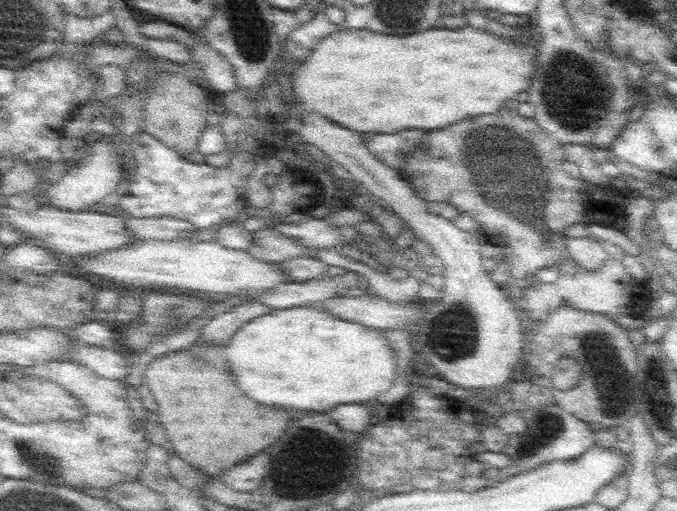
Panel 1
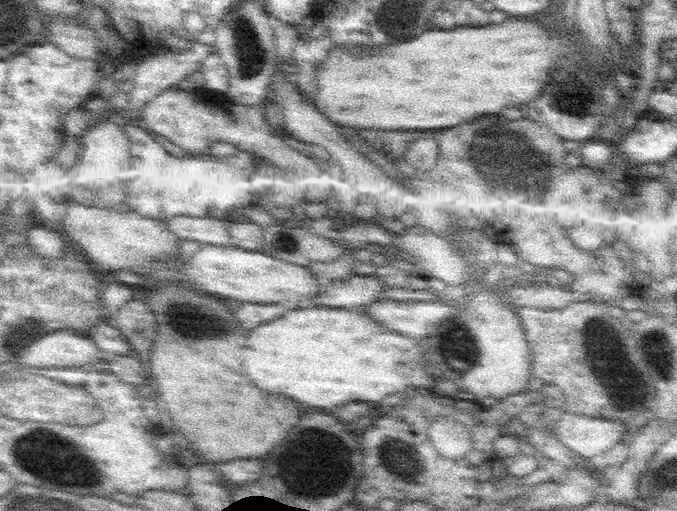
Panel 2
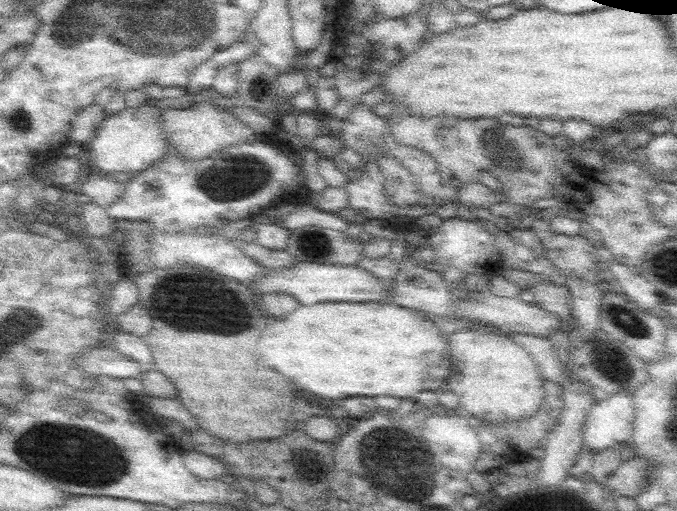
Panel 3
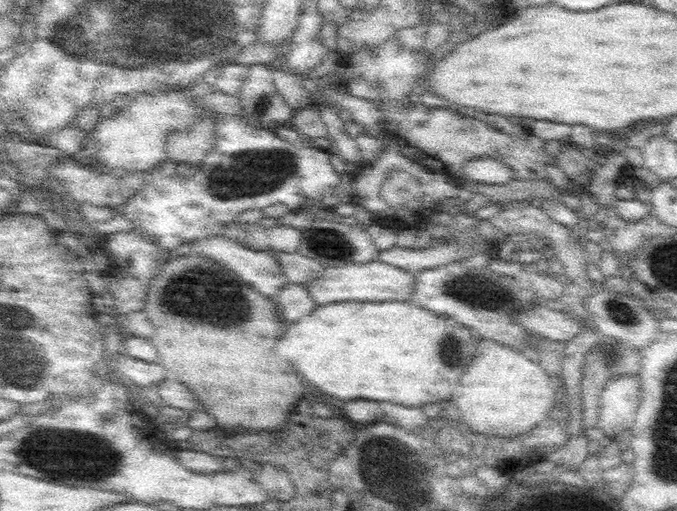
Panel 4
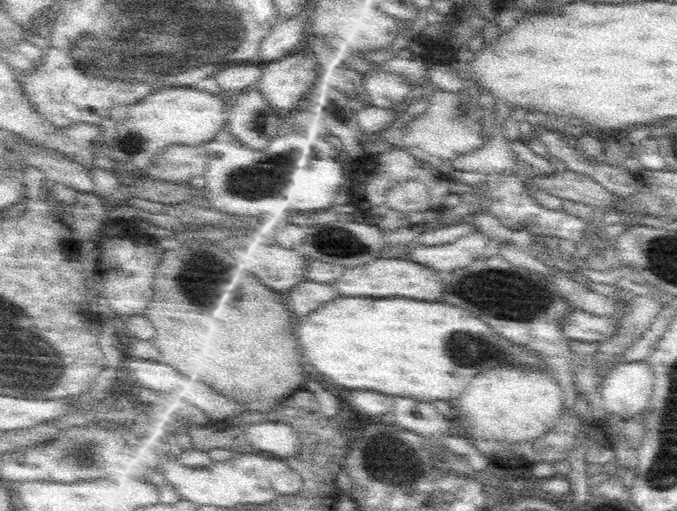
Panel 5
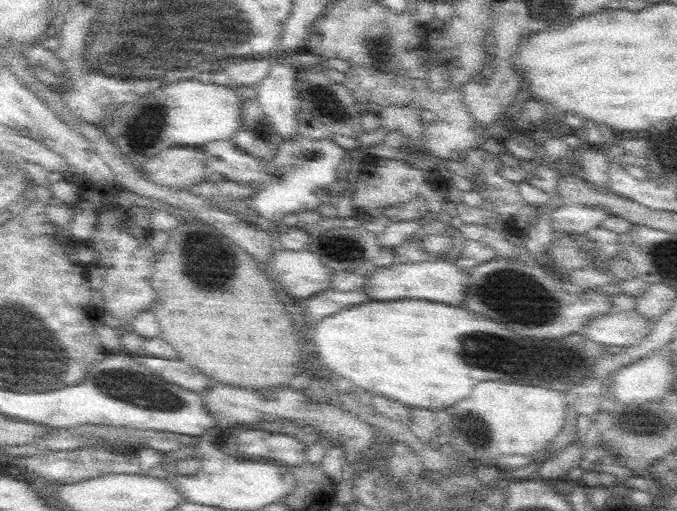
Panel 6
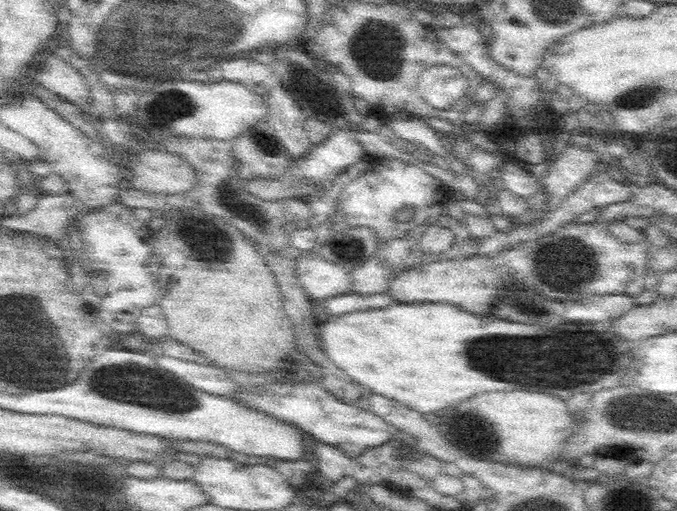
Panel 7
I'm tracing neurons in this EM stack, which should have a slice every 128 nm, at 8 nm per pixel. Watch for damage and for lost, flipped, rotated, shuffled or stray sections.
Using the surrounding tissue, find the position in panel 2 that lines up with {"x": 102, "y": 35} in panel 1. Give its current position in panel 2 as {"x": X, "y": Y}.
{"x": 97, "y": 31}

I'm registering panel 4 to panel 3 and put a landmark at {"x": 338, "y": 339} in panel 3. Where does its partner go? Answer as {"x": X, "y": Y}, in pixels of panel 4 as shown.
{"x": 339, "y": 342}

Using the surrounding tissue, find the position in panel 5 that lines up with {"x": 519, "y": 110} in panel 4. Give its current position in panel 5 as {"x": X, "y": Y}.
{"x": 521, "y": 106}

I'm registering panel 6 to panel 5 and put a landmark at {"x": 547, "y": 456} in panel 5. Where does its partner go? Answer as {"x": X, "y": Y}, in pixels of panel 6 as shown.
{"x": 545, "y": 460}

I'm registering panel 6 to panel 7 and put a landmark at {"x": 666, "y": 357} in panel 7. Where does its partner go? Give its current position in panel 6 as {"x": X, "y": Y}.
{"x": 670, "y": 360}

